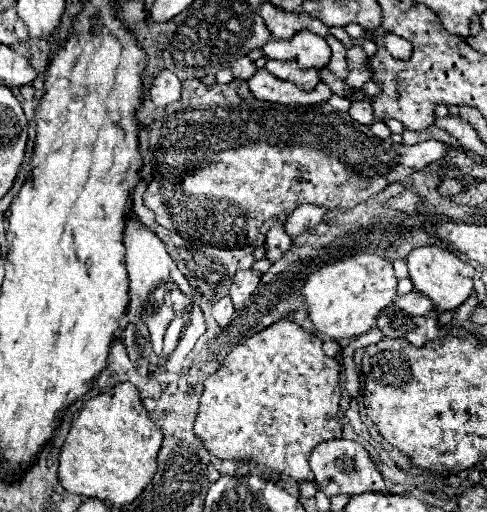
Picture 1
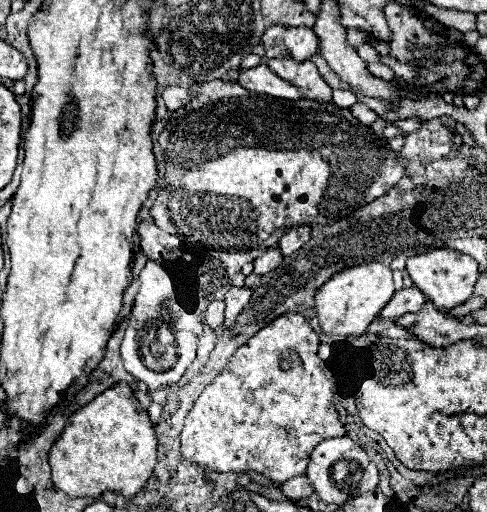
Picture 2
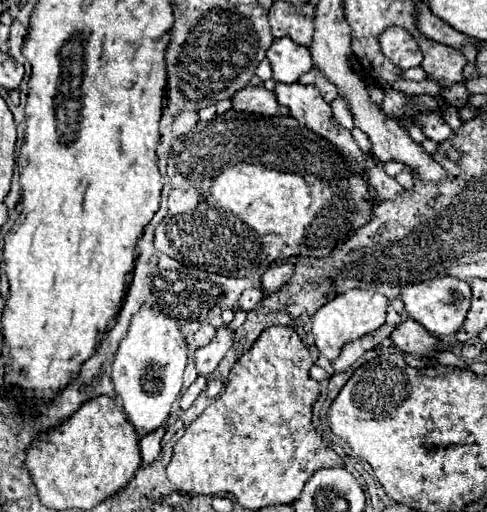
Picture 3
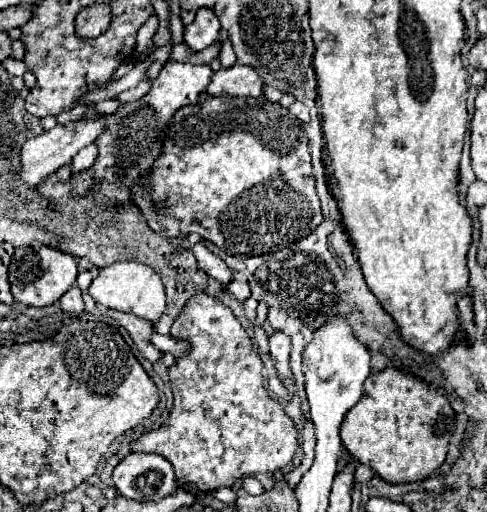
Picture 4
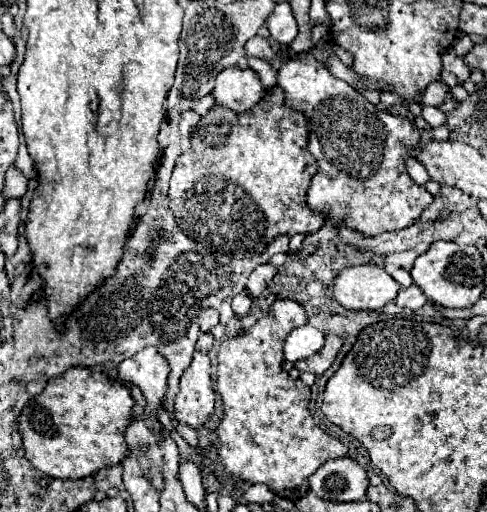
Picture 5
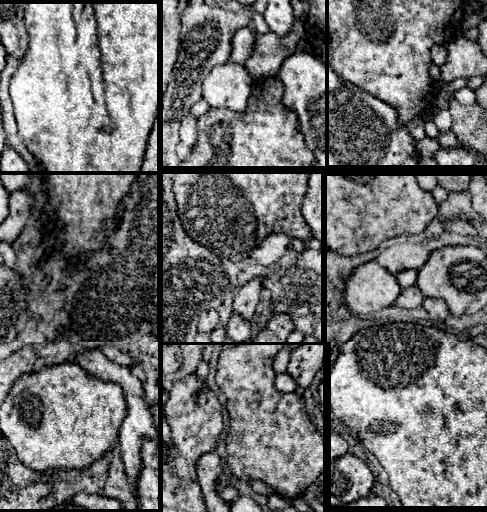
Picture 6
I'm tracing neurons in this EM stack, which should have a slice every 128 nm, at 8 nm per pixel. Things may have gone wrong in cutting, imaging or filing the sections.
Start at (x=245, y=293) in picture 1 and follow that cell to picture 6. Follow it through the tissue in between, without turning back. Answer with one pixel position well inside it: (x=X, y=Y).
(x=172, y=506)

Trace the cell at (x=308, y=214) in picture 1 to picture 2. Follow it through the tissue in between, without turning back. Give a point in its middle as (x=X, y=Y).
(x=294, y=238)

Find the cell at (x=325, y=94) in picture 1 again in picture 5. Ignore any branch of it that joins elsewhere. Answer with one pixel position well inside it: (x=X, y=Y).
(x=237, y=88)

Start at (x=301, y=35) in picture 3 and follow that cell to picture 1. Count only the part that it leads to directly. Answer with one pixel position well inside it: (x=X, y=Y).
(x=284, y=25)

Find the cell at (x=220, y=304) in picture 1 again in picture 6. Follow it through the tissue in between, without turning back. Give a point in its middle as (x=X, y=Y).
(x=208, y=323)

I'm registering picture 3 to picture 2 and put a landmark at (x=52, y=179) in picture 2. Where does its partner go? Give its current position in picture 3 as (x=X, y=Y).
(x=50, y=194)

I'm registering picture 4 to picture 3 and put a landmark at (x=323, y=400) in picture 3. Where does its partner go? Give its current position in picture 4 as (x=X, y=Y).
(x=154, y=376)

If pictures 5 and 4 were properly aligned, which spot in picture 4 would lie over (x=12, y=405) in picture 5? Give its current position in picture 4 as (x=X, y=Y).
(x=474, y=405)

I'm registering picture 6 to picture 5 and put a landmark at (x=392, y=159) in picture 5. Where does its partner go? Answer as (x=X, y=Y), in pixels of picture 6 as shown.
(x=396, y=153)

